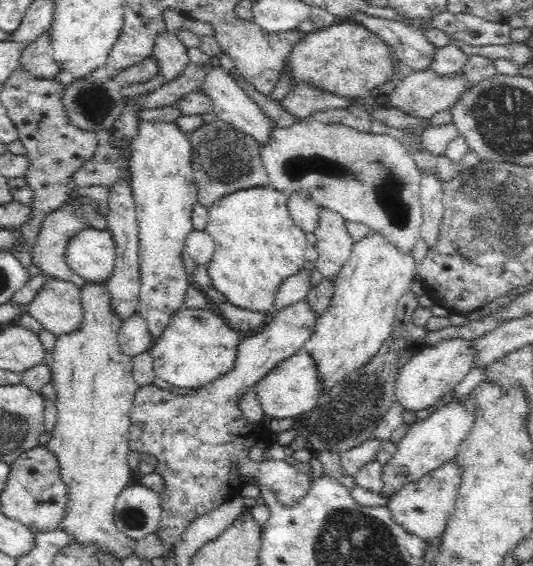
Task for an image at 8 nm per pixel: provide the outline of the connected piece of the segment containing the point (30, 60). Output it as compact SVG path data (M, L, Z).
M49 31L42 33L36 41L32 41L20 51L19 64L34 78L53 80L56 72L60 72L60 66L52 55Z

